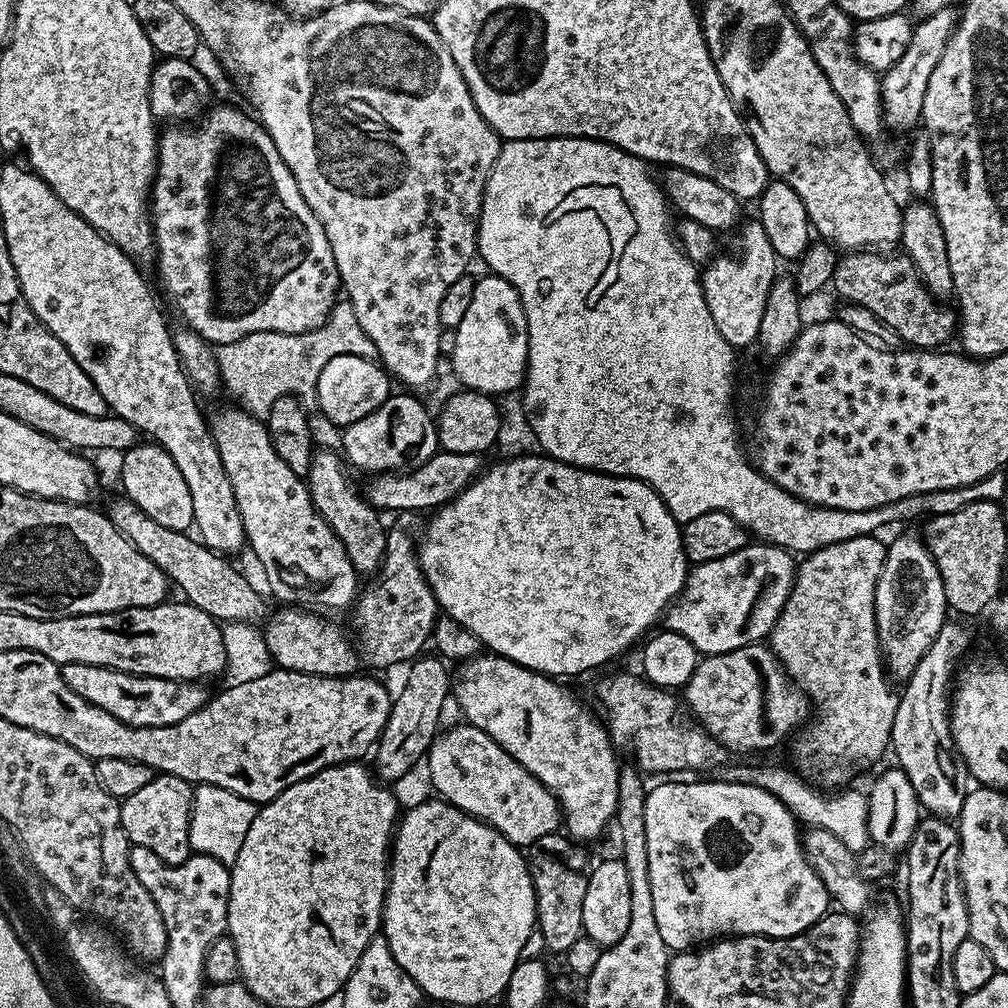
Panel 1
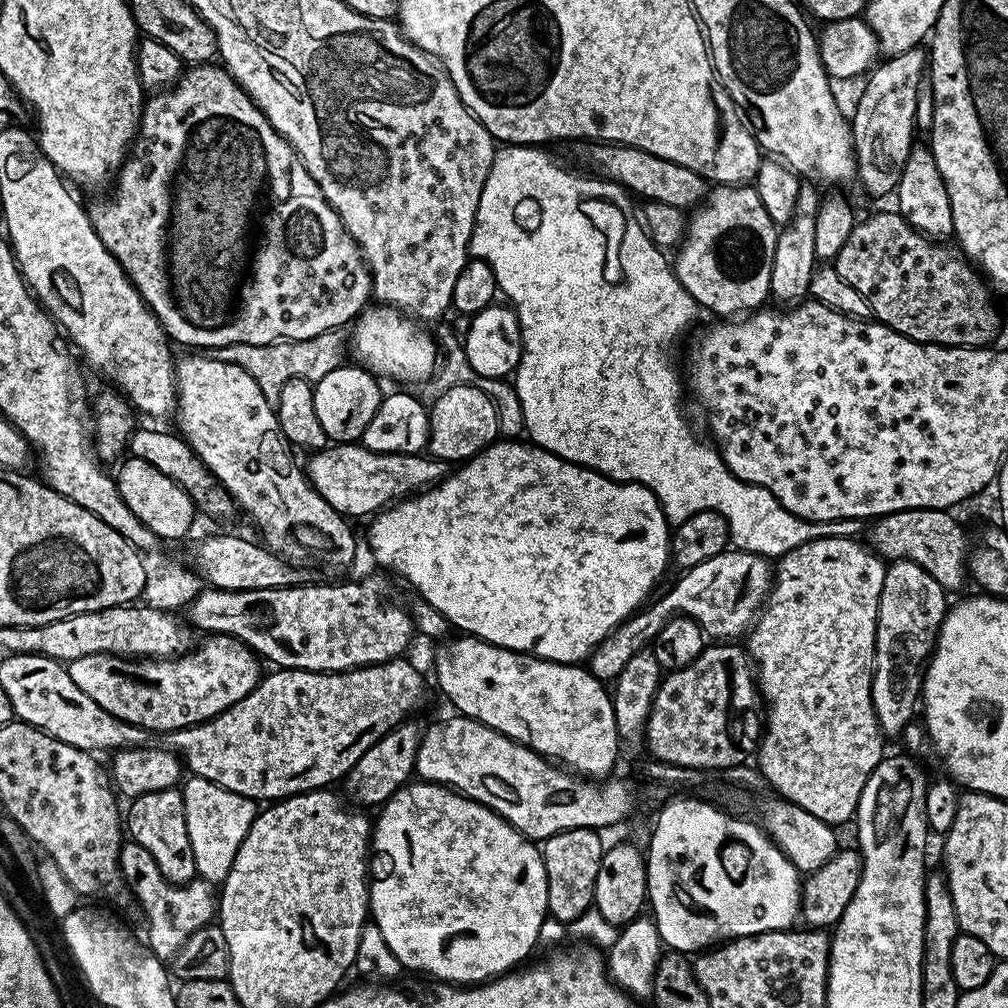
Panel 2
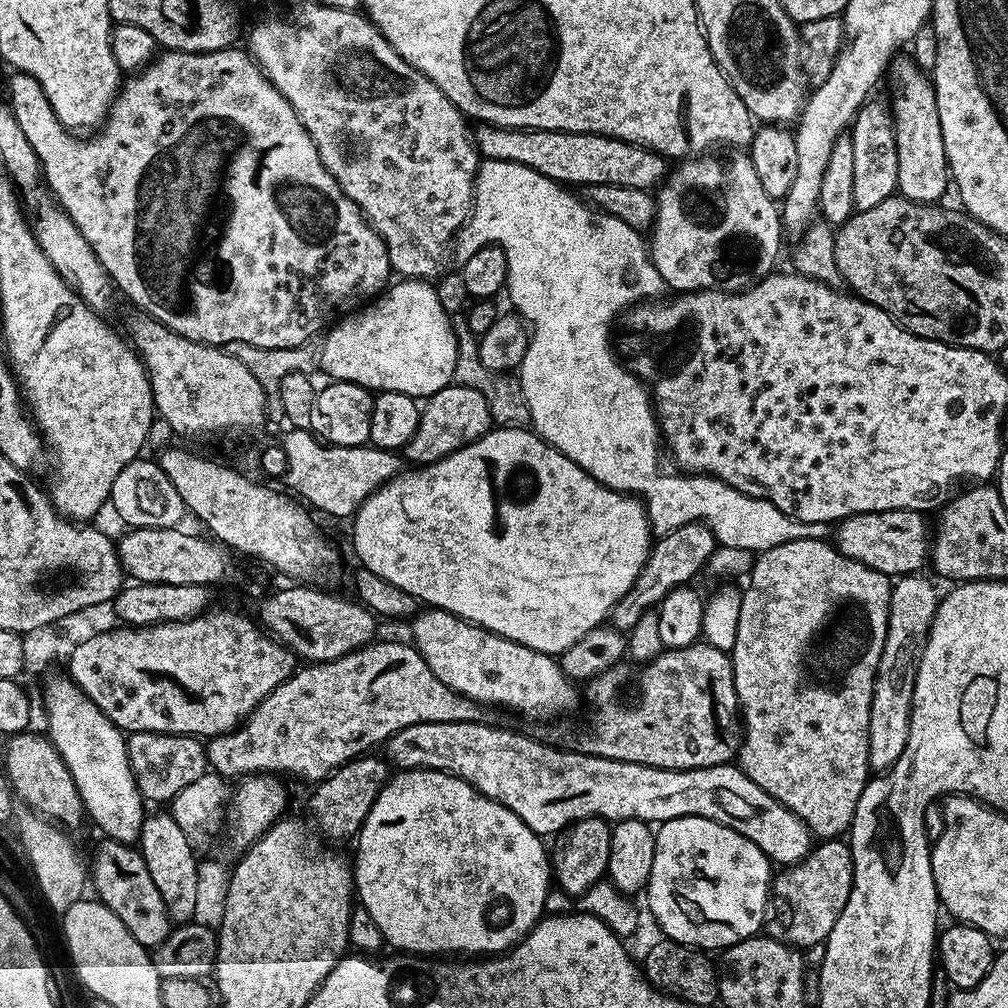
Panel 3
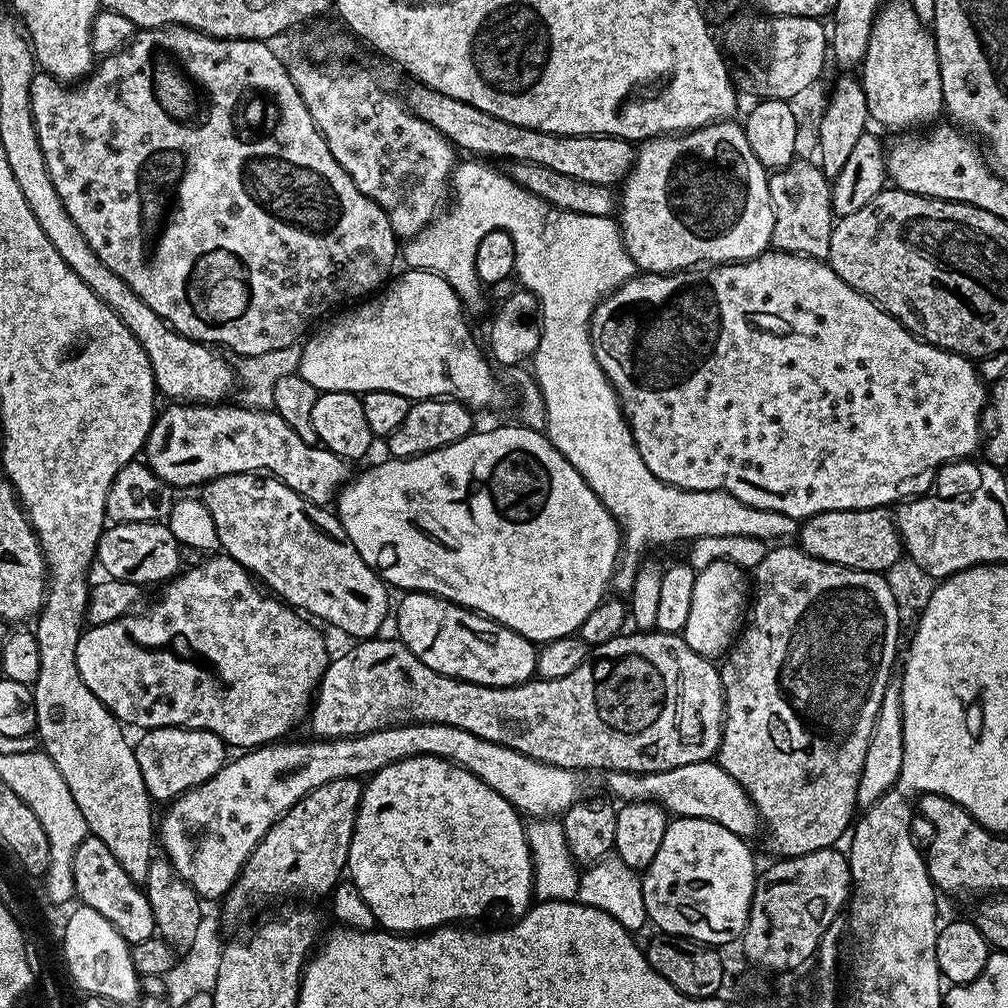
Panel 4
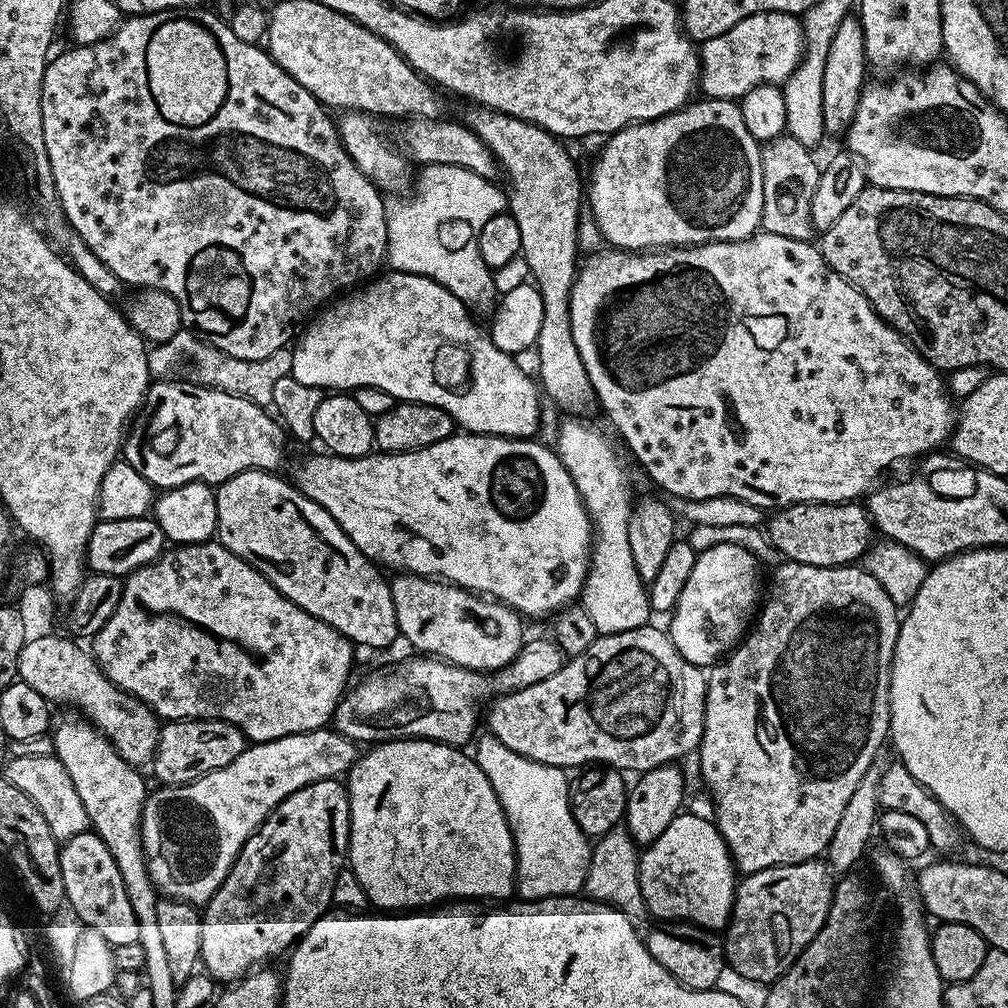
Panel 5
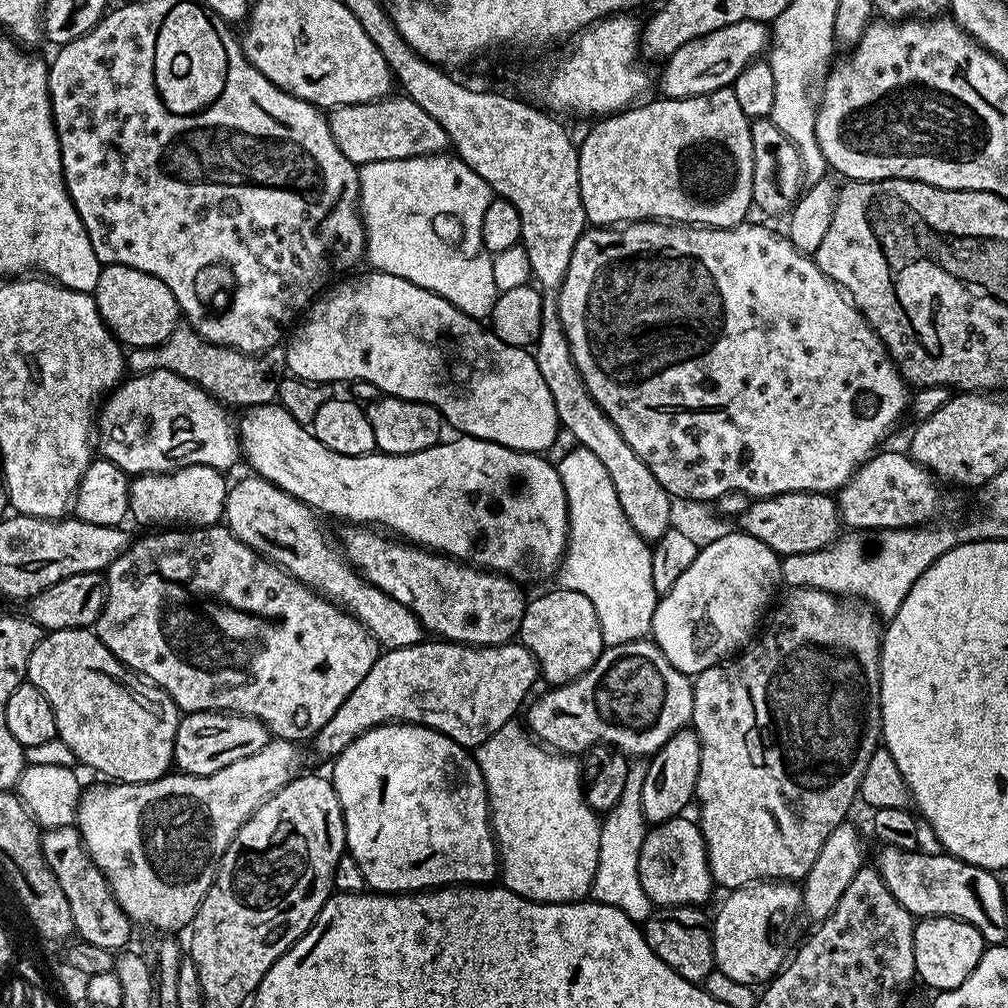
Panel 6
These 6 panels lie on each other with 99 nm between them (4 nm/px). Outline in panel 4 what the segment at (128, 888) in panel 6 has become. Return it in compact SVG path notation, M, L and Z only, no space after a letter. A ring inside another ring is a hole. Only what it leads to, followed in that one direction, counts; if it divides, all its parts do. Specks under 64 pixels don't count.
M405 722L379 728L361 736L343 736L337 740L307 738L297 744L273 742L258 748L245 751L237 760L229 759L205 784L183 792L167 805L164 817L158 820L158 844L163 855L174 866L174 870L189 884L200 897L217 900L227 896L232 884L240 877L240 871L250 858L250 854L258 846L258 842L280 817L296 805L312 788L322 786L331 780L355 780L367 778L399 760L415 756L437 756L449 760L451 764L460 764L470 770L490 790L502 794L509 800L516 811L528 818L556 818L571 804L581 799L580 780L571 768L559 768L538 762L526 754L518 754L518 750L510 750L501 744L486 742L466 730L458 730L458 726L445 724L426 724L423 722Z

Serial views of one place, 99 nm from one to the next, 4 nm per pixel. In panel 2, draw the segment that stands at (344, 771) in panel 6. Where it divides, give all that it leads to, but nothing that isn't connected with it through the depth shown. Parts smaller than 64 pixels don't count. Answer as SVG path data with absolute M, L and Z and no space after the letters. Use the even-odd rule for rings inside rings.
M409 782L379 812L370 837L368 911L401 969L436 982L475 986L523 965L549 919L543 851L497 812L447 784Z

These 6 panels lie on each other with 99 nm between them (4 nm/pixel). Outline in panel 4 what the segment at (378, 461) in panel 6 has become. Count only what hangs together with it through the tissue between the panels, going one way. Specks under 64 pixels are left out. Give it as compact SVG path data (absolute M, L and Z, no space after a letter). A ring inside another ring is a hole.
M508 424L505 428L488 428L485 432L473 430L469 436L450 446L430 450L421 456L411 456L409 460L384 458L381 464L376 464L357 476L355 473L349 479L334 501L334 511L350 542L354 542L354 550L358 550L362 562L373 568L385 584L404 592L429 592L441 596L444 600L460 604L472 612L481 612L494 622L522 634L527 640L542 645L550 640L579 633L582 622L586 622L586 618L594 614L597 606L604 603L604 591L607 588L609 590L613 583L622 555L622 533L616 517L610 514L610 510L606 510L606 506L602 506L598 494L590 490L582 474L578 474L578 470L570 466L570 462L550 443L547 435L513 424Z

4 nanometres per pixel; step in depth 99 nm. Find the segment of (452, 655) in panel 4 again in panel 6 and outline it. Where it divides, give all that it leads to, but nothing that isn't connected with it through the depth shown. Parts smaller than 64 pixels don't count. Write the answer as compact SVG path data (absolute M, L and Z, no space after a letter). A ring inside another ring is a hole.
M368 526L345 529L342 551L348 563L365 580L378 586L378 590L409 608L420 620L425 633L453 644L478 648L495 648L497 644L509 643L519 633L526 595L517 581L498 572L481 570L463 560L453 560L451 556L401 542Z

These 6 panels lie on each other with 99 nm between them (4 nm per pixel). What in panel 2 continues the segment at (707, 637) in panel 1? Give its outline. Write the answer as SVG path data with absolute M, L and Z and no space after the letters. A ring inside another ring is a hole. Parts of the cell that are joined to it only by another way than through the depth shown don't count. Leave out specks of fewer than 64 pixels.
M725 550L714 558L706 558L706 562L698 562L698 566L681 571L679 575L680 581L665 596L657 595L651 603L629 616L592 651L586 661L592 679L614 682L626 662L637 652L649 647L658 638L658 630L662 630L674 616L689 616L705 637L716 642L743 637L760 615L772 591L774 568L769 557L753 552Z

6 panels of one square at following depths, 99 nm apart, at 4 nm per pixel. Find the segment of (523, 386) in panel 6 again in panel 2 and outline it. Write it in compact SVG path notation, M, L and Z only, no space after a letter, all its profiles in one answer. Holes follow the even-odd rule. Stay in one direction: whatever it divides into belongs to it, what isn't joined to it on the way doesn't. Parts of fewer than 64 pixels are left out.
M369 306L356 317L354 327L351 329L353 330L352 336L350 332L351 359L359 367L368 369L373 376L383 378L385 381L401 380L404 383L401 385L404 386L427 382L438 367L438 344L419 327L423 328L413 317L399 312L394 307Z

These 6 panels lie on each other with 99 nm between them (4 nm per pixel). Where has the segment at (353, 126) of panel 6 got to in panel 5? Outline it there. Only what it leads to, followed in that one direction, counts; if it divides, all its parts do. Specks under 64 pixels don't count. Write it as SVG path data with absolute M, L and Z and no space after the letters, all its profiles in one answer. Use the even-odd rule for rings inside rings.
M413 116L405 119L400 128L399 147L409 161L417 165L437 164L438 166L462 166L462 170L470 170L482 178L496 182L501 179L500 163L496 161L496 155L485 146L476 134L470 131L467 124L459 119L449 118L422 118Z

